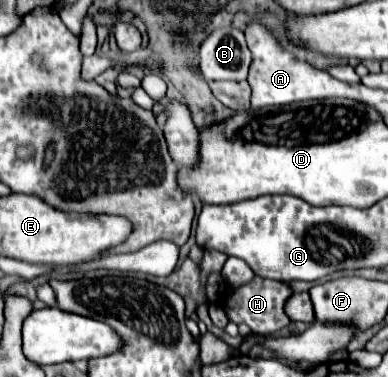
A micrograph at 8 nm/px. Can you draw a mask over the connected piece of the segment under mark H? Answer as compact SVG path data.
M255 276L249 284L241 286L239 290L231 290L231 292L225 290L225 306L223 308L227 310L227 316L235 324L245 322L255 334L275 334L289 324L289 318L283 310L289 296L291 296L291 288L285 282Z

